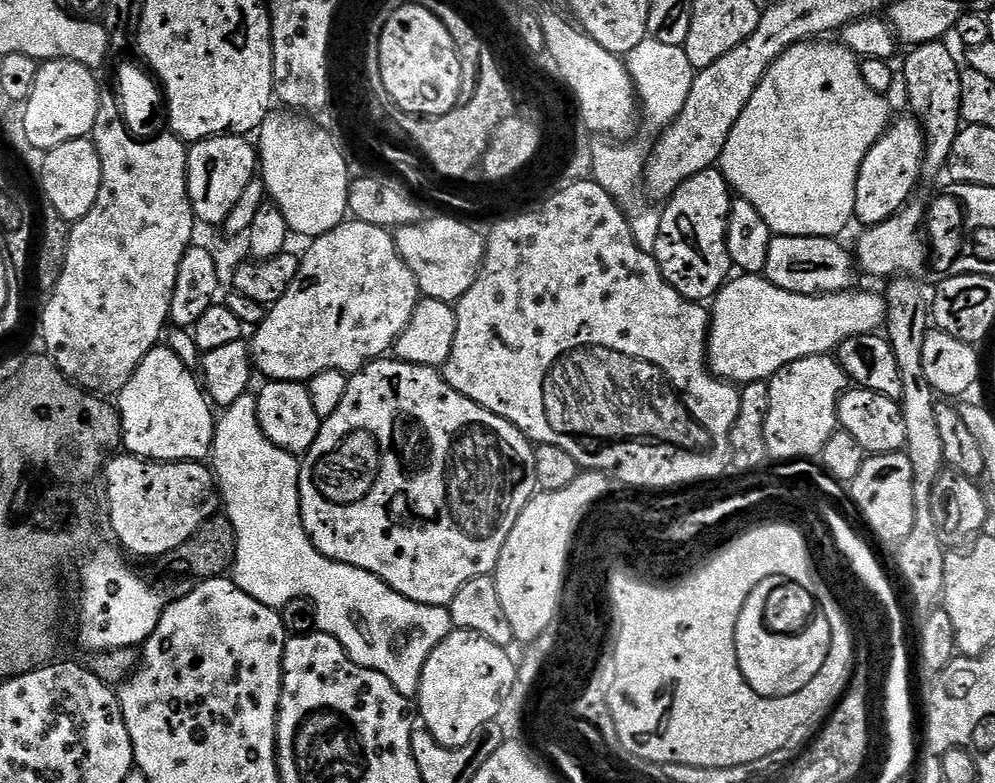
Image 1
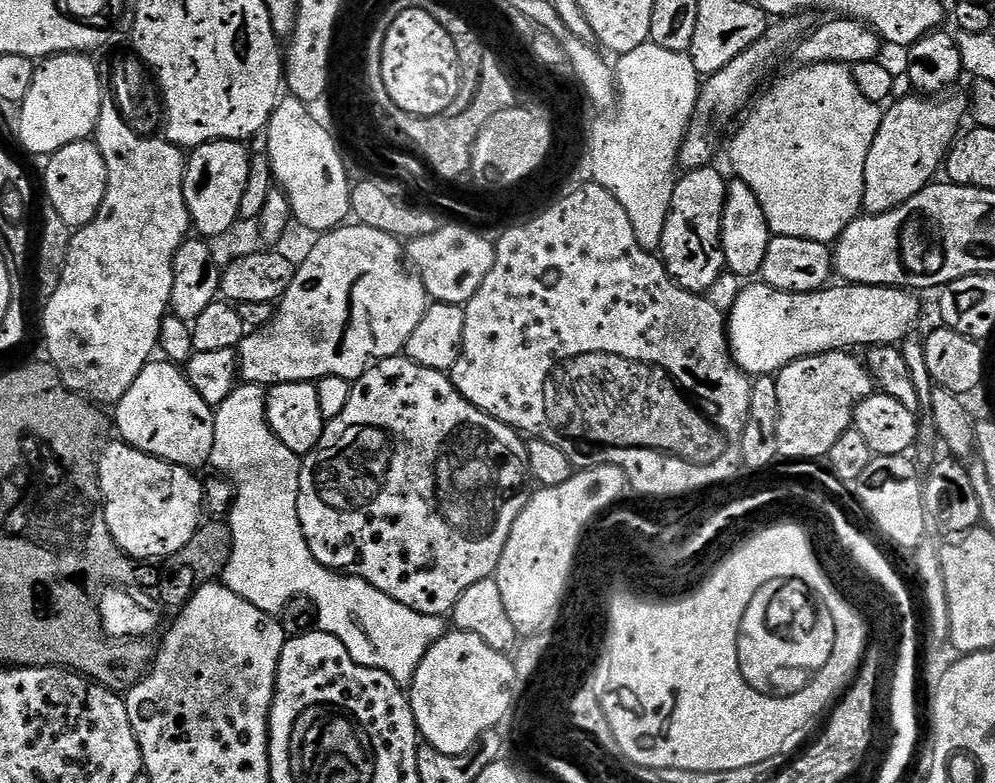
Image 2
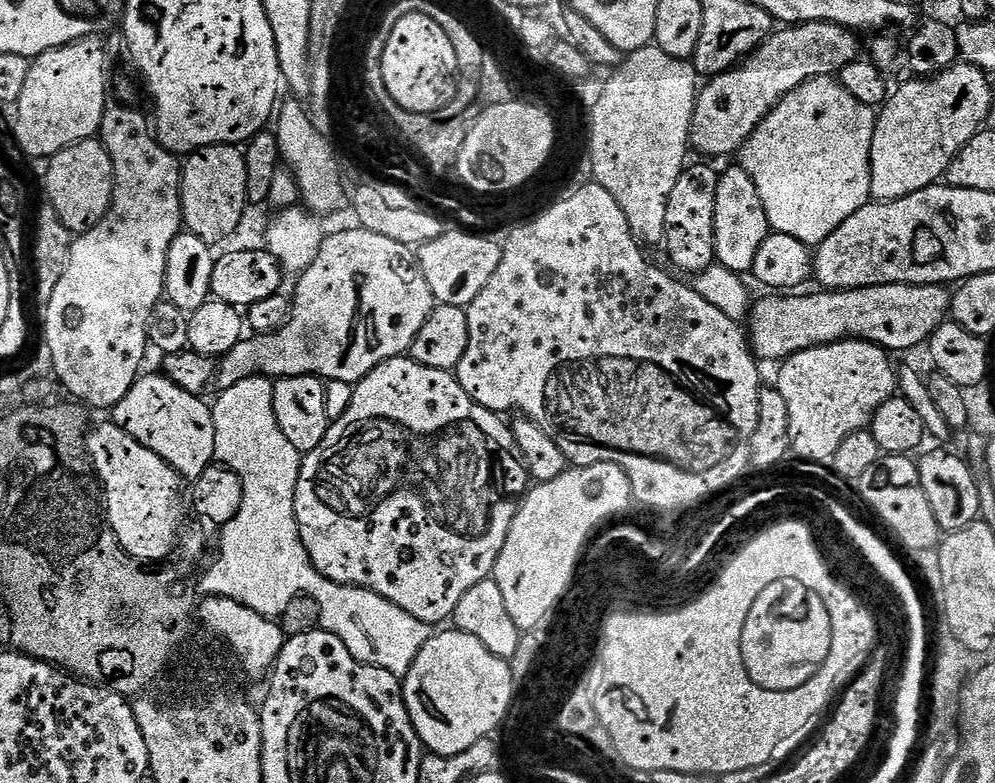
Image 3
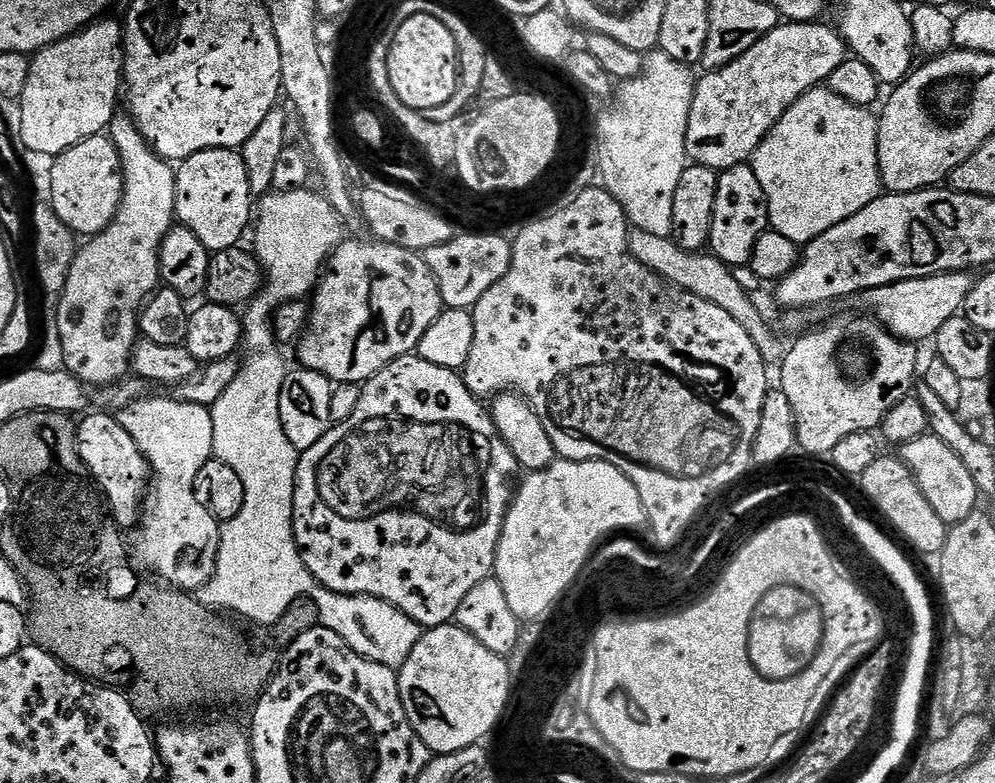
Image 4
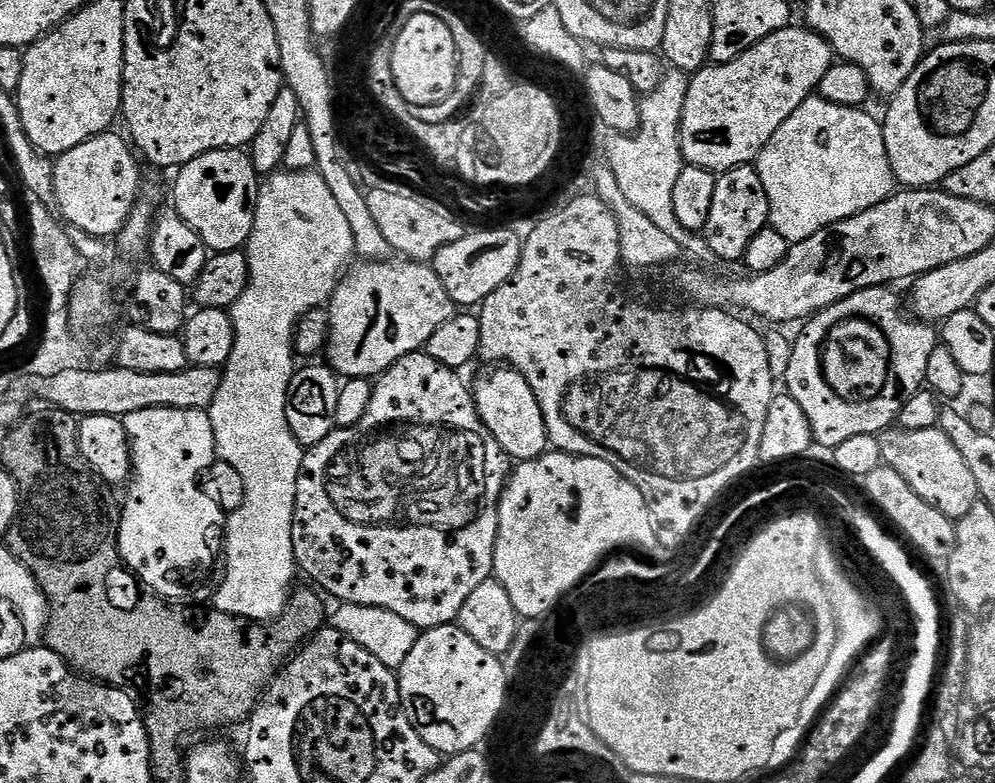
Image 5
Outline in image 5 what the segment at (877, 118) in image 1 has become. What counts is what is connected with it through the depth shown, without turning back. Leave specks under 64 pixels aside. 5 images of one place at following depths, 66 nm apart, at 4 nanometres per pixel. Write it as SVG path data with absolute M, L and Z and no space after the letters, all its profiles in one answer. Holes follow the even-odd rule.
M813 94L786 118L786 122L782 122L782 126L778 126L774 138L766 142L756 157L754 166L762 178L762 186L766 186L766 198L770 198L768 223L788 240L789 245L800 244L818 234L818 230L854 218L893 195L897 182L886 154L883 123L864 111L868 110L838 106Z

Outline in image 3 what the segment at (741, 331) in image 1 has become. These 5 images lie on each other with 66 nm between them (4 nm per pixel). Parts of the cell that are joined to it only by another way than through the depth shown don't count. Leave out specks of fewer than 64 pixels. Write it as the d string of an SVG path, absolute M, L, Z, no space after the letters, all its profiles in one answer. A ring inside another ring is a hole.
M879 284L869 288L846 288L843 290L819 290L813 296L796 296L800 294L768 294L765 300L758 299L751 305L750 319L747 321L746 328L750 333L750 347L761 361L776 360L783 362L795 352L801 352L807 348L816 348L820 344L835 344L837 340L847 340L855 338L866 340L870 344L879 344L880 347L888 349L889 353L904 352L907 348L916 348L920 343L927 341L932 333L936 331L938 325L945 323L946 317L950 312L950 292L947 287L938 284Z

